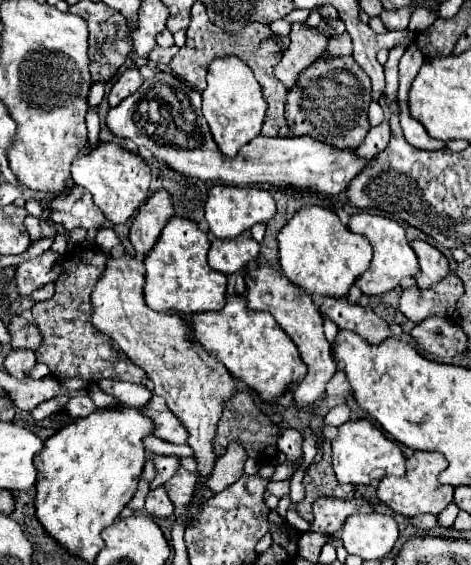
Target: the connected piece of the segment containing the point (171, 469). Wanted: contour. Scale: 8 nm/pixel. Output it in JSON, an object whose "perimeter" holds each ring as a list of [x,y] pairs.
{"perimeter":[[[152,456],[152,460],[154,460],[154,466],[156,466],[156,476],[150,482],[150,488],[158,488],[174,476],[174,472],[178,470],[180,464],[178,464],[176,456]]]}

